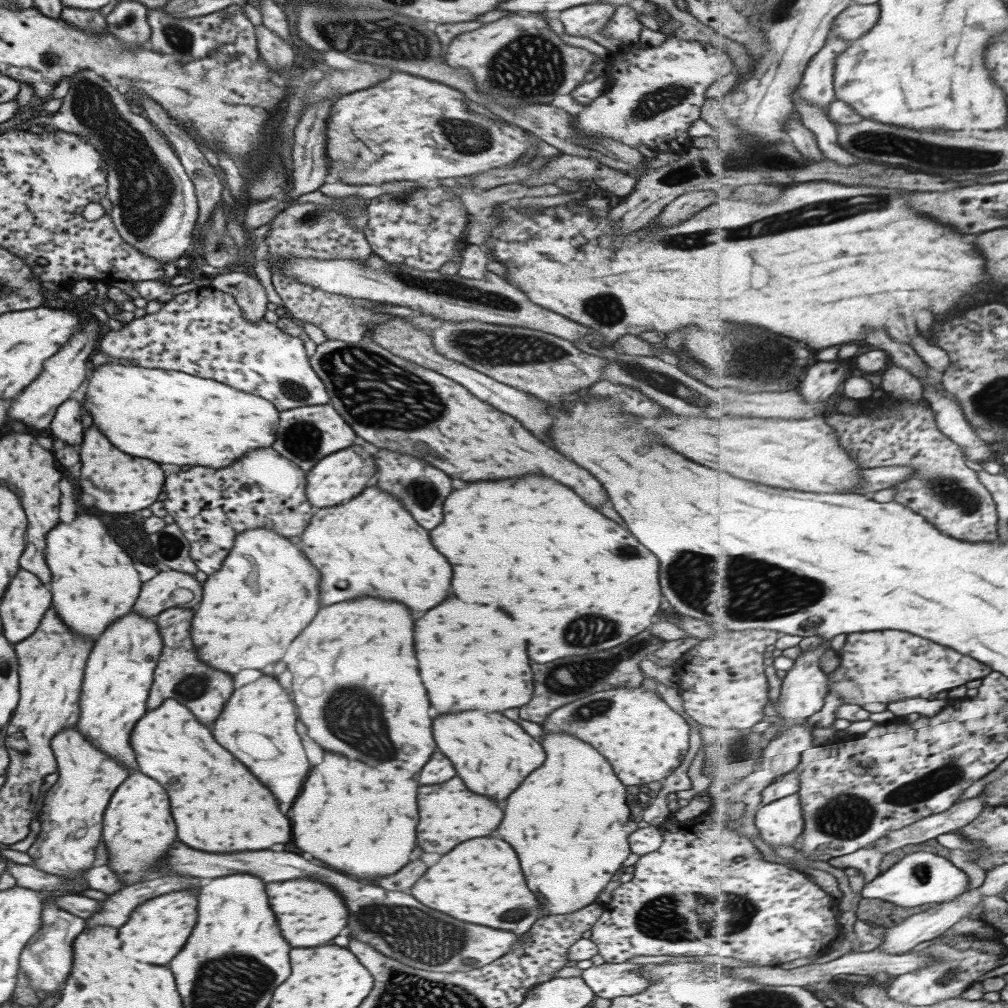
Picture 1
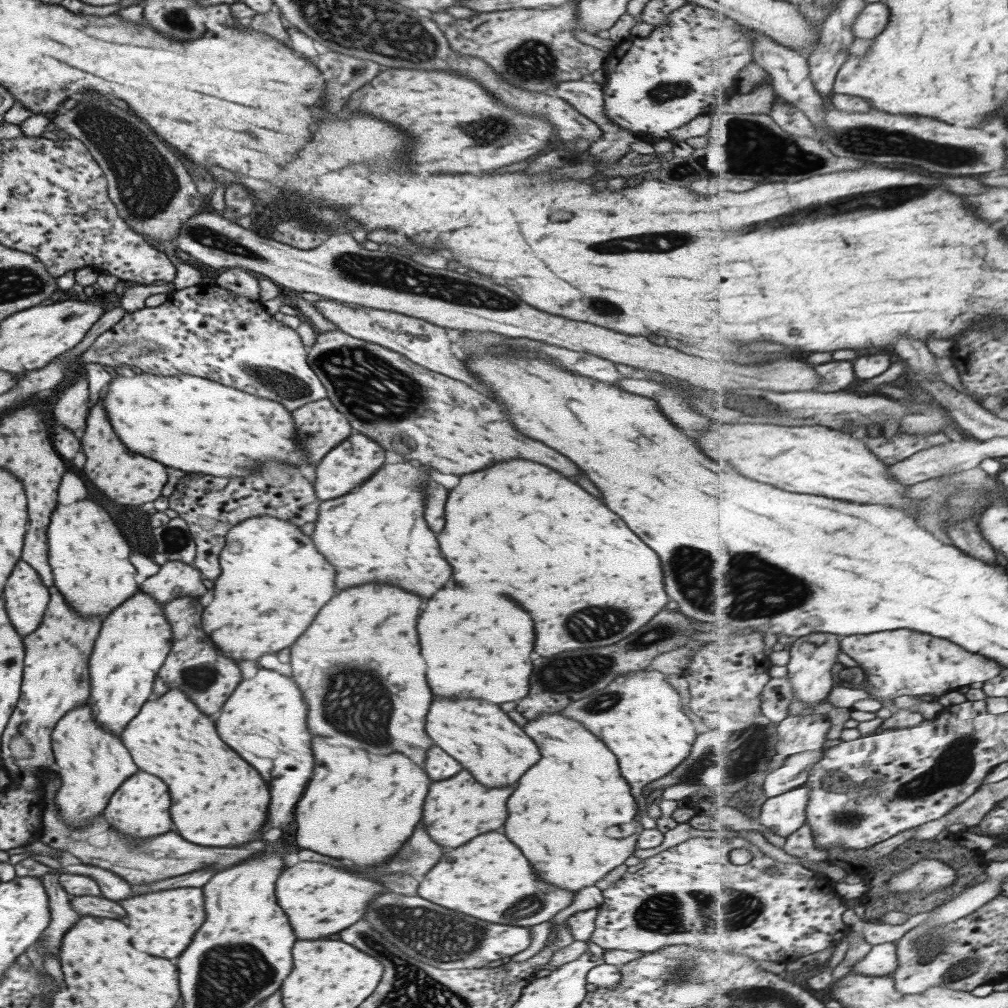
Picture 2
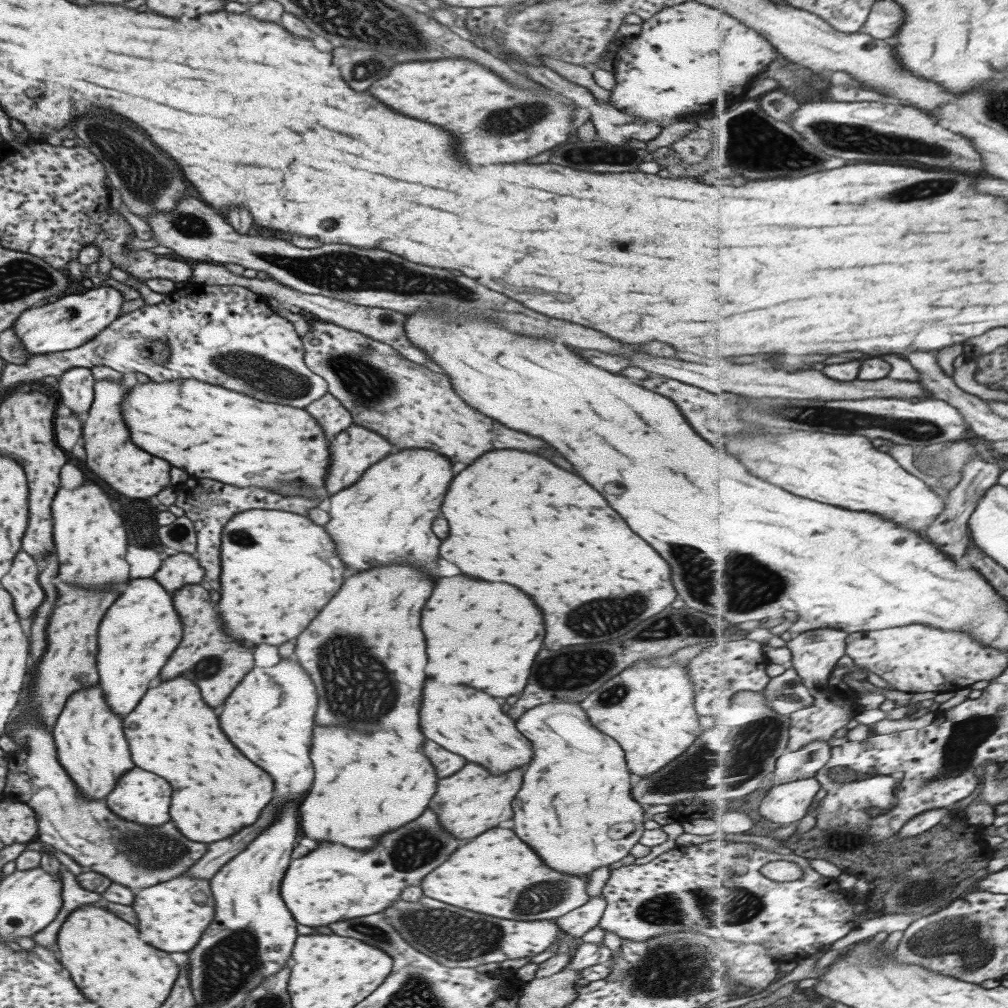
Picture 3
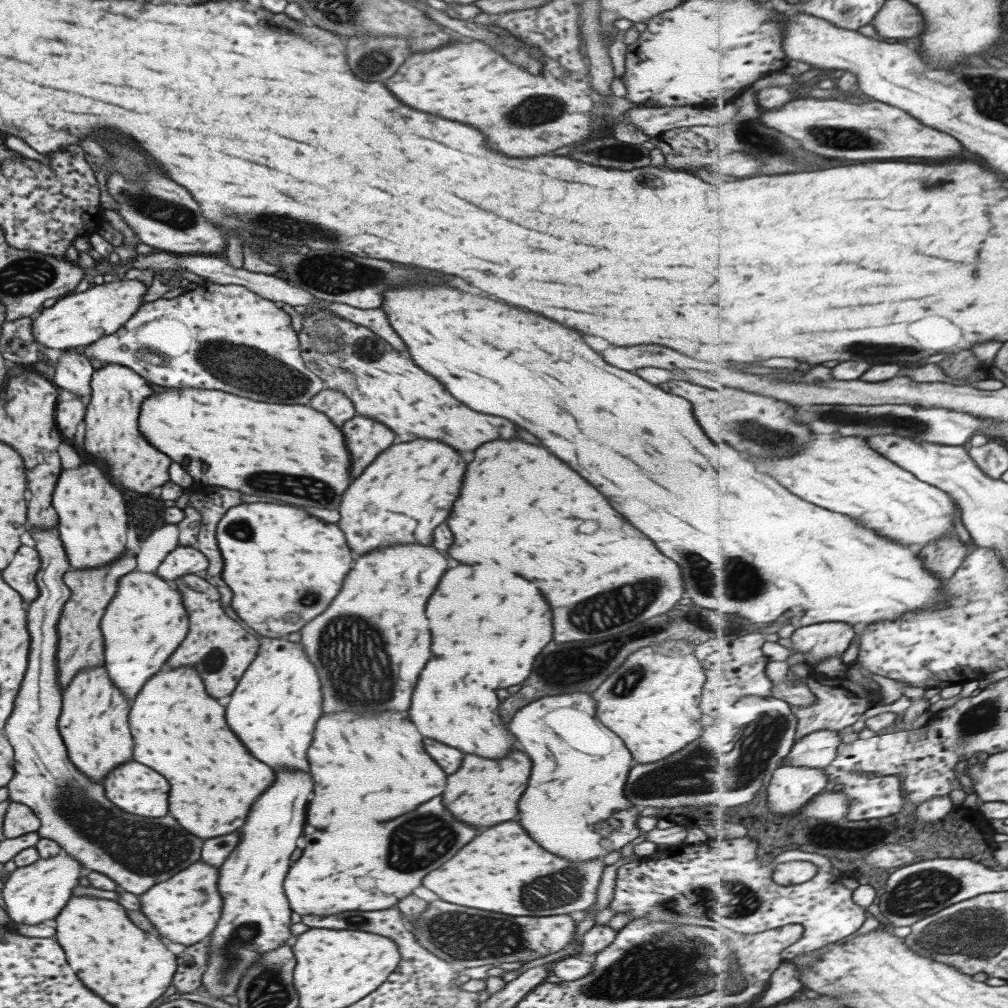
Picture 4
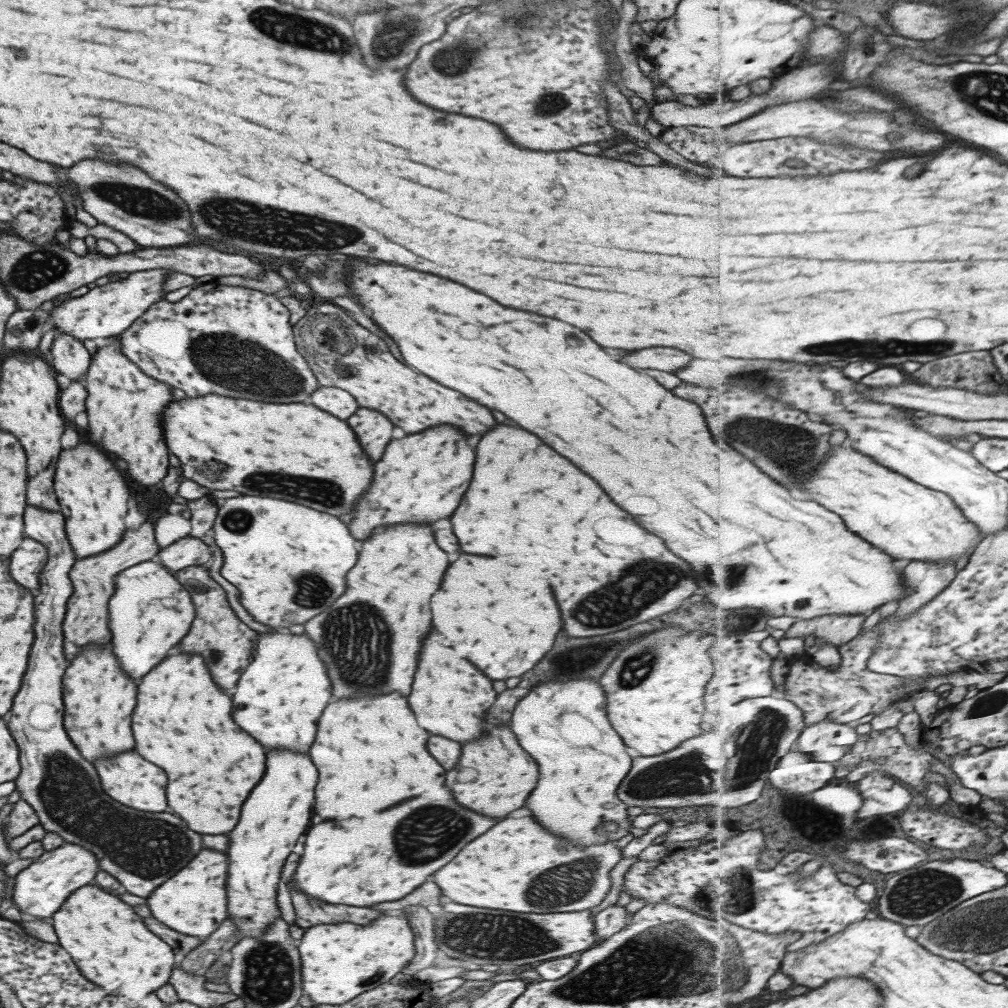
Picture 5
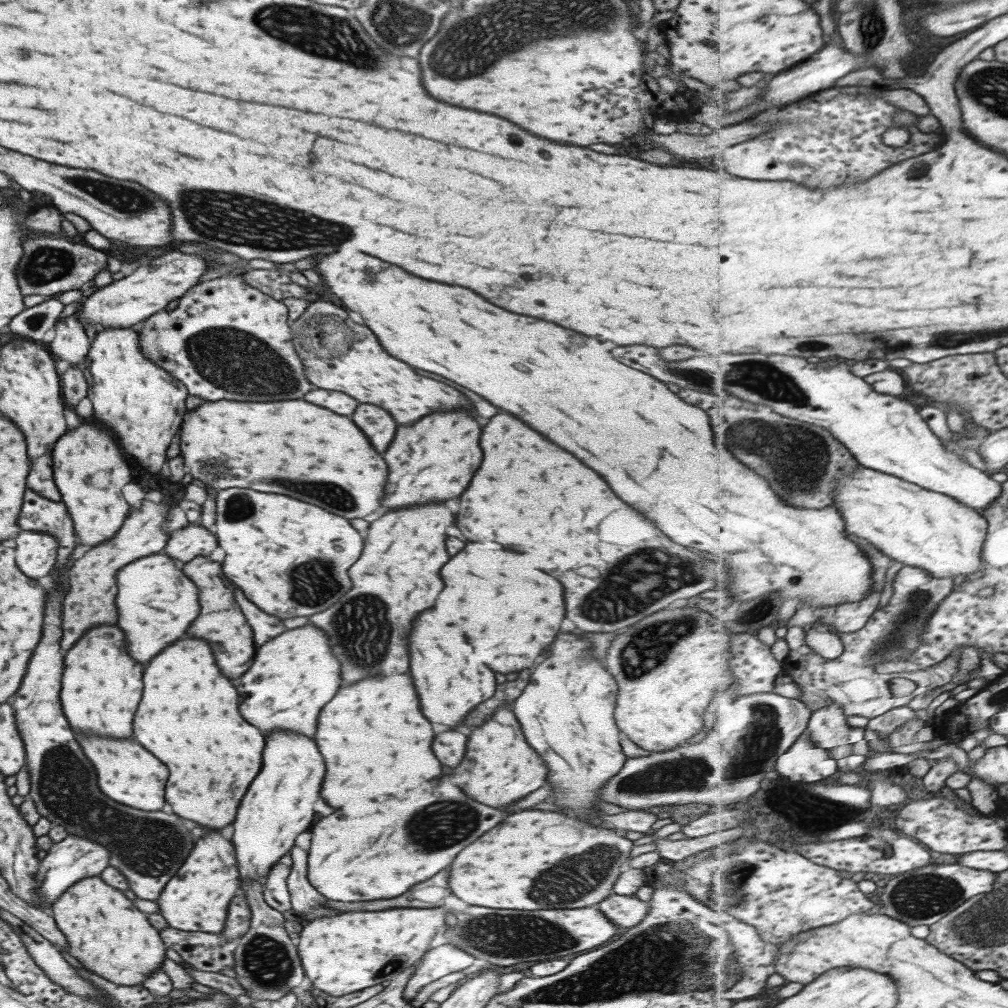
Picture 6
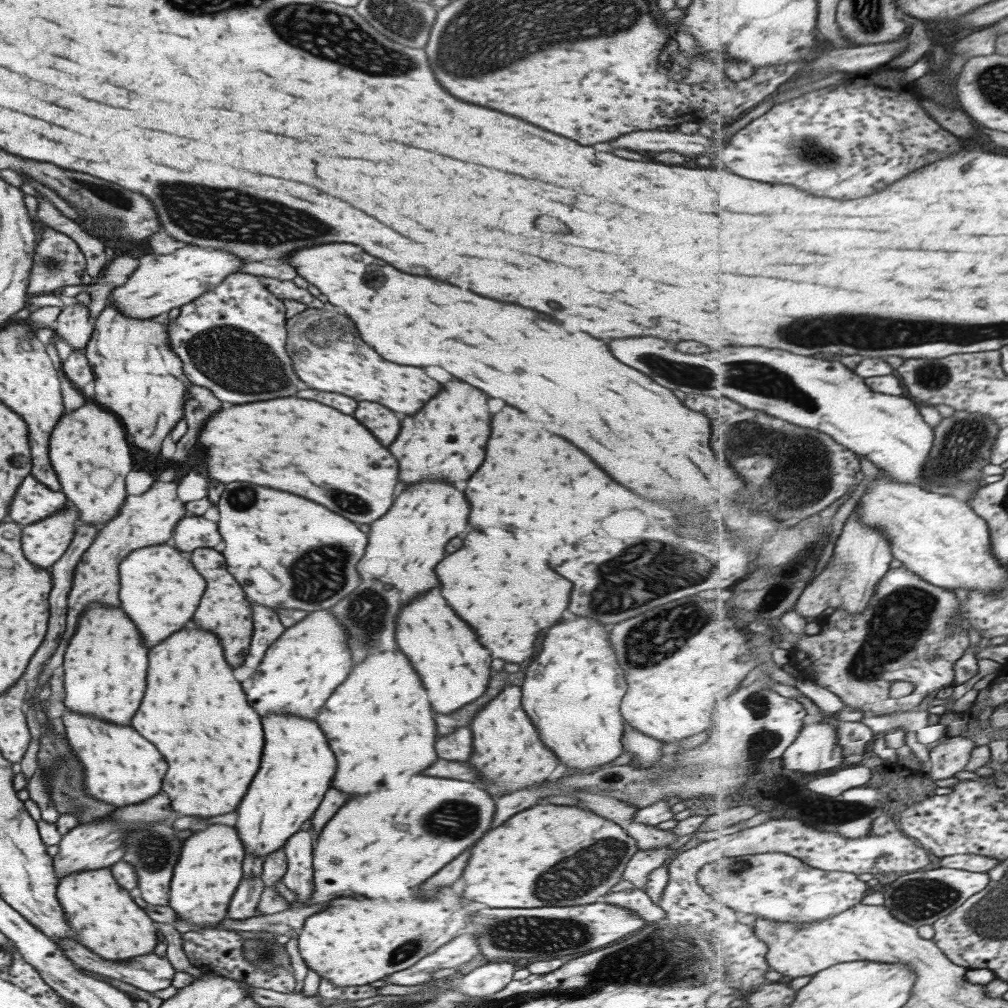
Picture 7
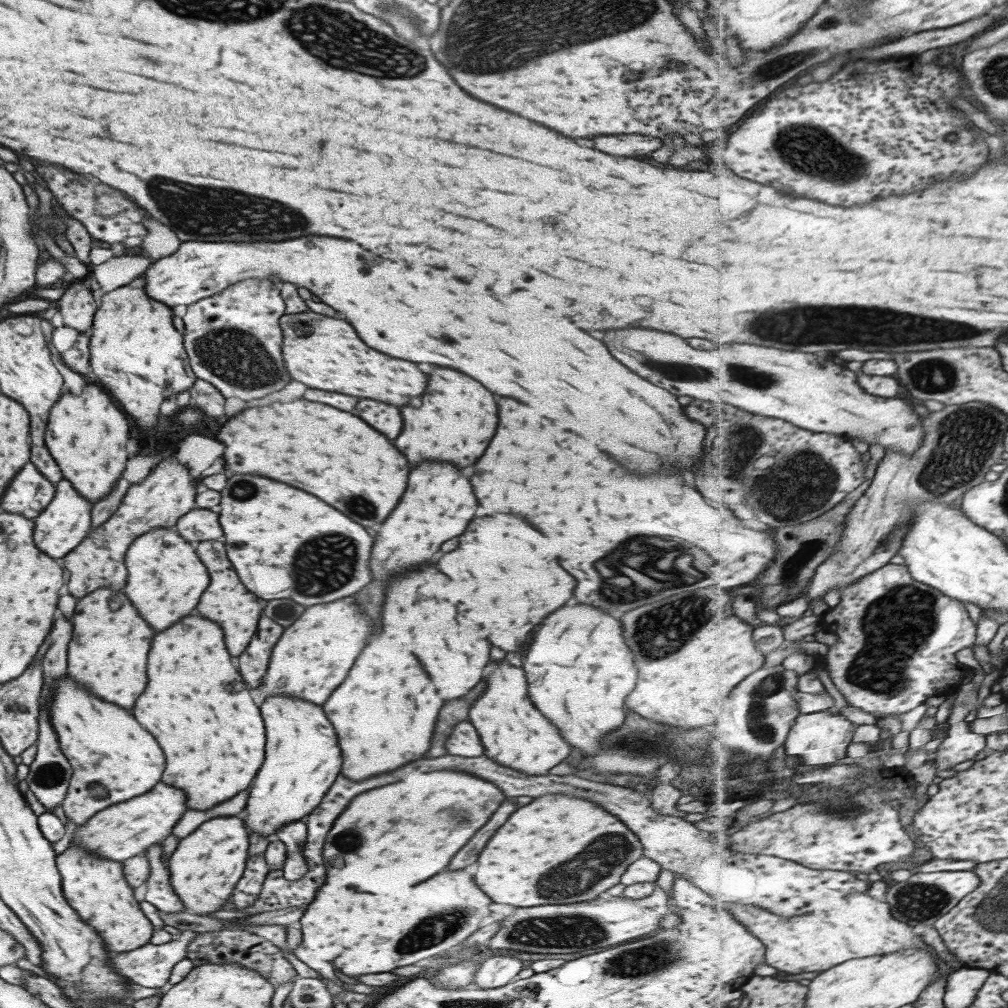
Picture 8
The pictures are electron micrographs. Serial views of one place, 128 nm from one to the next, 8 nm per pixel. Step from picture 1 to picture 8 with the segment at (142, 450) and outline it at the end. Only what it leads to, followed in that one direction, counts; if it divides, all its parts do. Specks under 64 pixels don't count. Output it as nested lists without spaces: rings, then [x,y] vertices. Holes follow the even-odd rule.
[[[293,400],[283,404],[271,402],[245,408],[217,430],[215,440],[225,446],[223,466],[229,470],[227,476],[253,474],[291,484],[293,488],[311,492],[315,498],[343,512],[347,518],[355,520],[361,526],[371,526],[385,520],[385,516],[395,508],[399,496],[403,494],[409,472],[403,454],[399,454],[397,460],[397,450],[391,446],[391,442],[385,436],[377,434],[373,428],[365,426],[363,420],[343,410],[309,400]]]

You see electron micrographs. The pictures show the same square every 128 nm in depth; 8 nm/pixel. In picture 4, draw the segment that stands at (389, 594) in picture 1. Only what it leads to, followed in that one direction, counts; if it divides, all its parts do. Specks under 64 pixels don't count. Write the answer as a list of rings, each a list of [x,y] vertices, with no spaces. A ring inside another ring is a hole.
[[[435,440],[395,444],[377,458],[345,488],[336,522],[347,546],[357,556],[393,544],[431,544],[431,532],[447,518],[457,498],[463,476],[463,460],[453,448]]]

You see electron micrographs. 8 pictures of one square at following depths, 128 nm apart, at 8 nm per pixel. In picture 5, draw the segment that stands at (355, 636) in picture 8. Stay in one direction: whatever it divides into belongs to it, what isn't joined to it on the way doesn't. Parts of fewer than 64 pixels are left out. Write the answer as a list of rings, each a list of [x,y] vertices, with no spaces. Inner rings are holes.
[[[259,634],[251,664],[235,684],[233,720],[255,738],[265,752],[291,750],[307,752],[314,741],[315,722],[329,702],[331,686],[311,640],[293,634]]]

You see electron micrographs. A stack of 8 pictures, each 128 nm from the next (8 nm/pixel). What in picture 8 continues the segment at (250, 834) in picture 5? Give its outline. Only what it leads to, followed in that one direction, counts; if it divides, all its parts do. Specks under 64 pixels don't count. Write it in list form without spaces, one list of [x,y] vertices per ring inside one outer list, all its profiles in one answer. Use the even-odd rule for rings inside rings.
[[[269,696],[259,710],[265,730],[265,760],[251,782],[242,820],[247,830],[274,839],[279,828],[303,820],[321,802],[340,773],[341,754],[321,705],[289,696]]]

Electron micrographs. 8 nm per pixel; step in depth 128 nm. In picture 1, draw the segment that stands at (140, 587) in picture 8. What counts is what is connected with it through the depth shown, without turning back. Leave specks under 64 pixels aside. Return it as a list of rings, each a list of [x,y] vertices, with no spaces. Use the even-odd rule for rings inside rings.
[[[131,610],[97,636],[87,655],[79,691],[77,732],[129,772],[137,772],[135,754],[129,748],[129,732],[145,714],[143,710],[161,647],[163,640],[154,618],[141,618],[141,614]]]

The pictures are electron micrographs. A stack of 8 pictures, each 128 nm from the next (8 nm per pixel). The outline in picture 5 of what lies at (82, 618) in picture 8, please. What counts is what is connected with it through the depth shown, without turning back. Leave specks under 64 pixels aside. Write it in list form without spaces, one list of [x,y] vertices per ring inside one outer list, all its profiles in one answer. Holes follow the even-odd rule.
[[[87,644],[77,652],[63,673],[62,703],[63,730],[87,762],[133,748],[129,716],[135,706],[135,684],[119,670],[109,646]]]

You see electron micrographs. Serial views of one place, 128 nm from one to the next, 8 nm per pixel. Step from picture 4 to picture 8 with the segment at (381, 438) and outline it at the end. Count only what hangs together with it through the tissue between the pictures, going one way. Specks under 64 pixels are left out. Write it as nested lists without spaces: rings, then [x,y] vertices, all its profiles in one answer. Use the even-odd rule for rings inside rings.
[[[359,400],[355,404],[355,408],[351,410],[351,414],[359,416],[363,422],[367,422],[379,434],[387,436],[387,440],[393,440],[401,432],[399,410],[389,404],[379,404],[375,400]]]

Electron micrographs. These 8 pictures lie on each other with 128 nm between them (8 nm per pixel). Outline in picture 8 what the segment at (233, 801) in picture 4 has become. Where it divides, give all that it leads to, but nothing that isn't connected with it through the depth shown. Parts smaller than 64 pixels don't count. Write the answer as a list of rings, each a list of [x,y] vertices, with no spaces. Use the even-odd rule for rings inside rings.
[[[187,616],[153,636],[147,654],[147,686],[133,706],[135,720],[157,740],[165,754],[165,770],[161,782],[179,788],[185,794],[189,810],[209,810],[225,802],[249,786],[264,756],[265,730],[259,708],[249,698],[247,686],[231,666],[217,624],[199,616]]]

